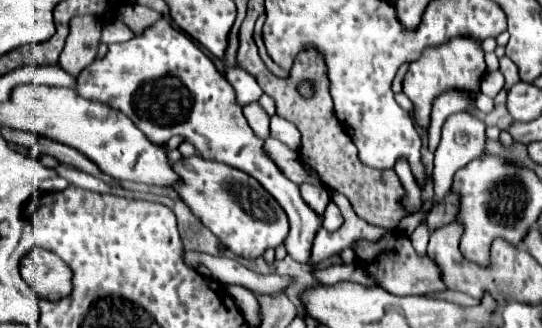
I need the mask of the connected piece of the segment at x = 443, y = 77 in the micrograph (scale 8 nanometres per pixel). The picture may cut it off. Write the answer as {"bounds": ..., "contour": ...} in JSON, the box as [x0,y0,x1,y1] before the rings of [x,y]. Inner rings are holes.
{"bounds":[404,39,486,127],"contour":[[[452,39],[448,47],[432,47],[424,51],[422,59],[410,63],[410,69],[404,77],[404,93],[408,99],[414,103],[414,121],[422,127],[430,127],[430,113],[432,113],[432,103],[438,95],[446,91],[464,91],[472,99],[480,93],[480,81],[486,73],[486,63],[484,63],[484,53],[480,51],[480,43],[474,39]]]}

